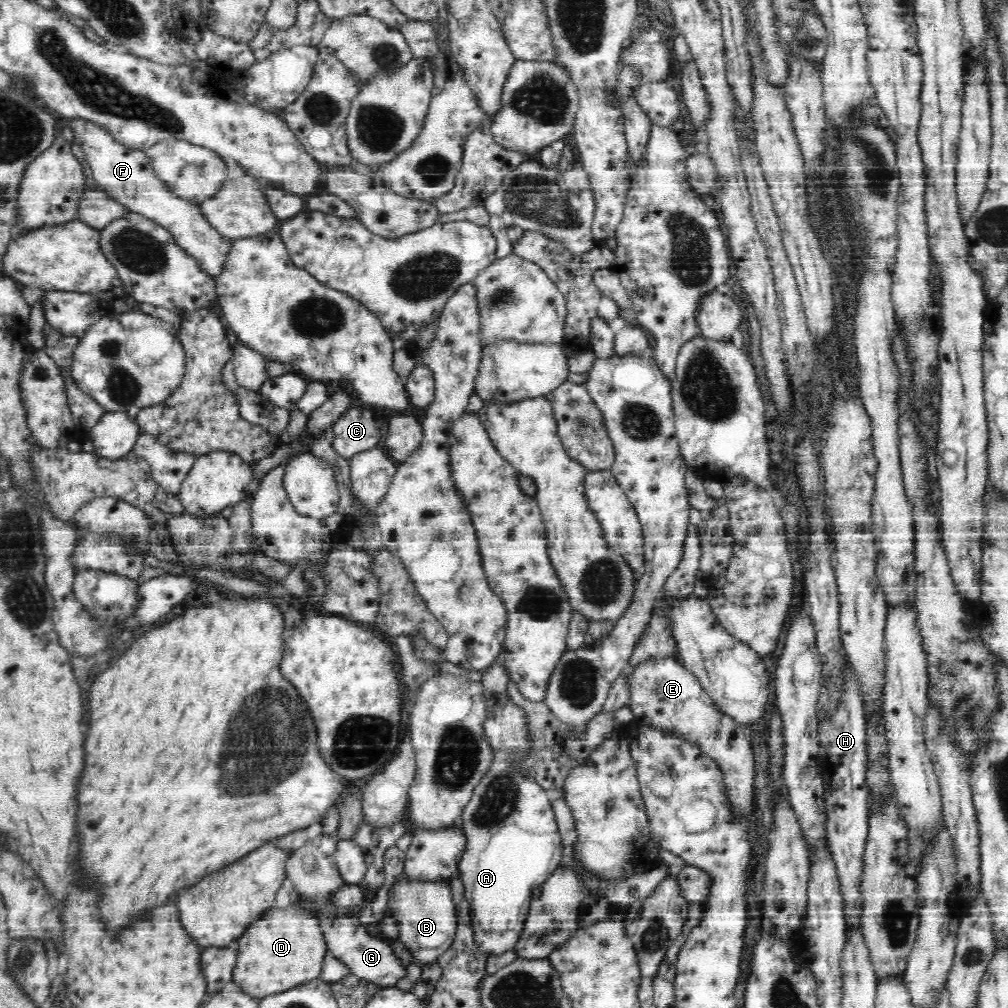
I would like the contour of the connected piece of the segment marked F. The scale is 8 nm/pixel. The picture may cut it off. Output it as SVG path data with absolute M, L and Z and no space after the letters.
M82 118L69 119L62 130L62 137L72 145L80 145L85 151L99 190L128 207L130 213L142 215L165 227L178 243L201 262L205 270L214 277L218 276L231 240L222 237L210 225L200 205L179 198L169 185L157 178L145 151L123 145L102 125Z

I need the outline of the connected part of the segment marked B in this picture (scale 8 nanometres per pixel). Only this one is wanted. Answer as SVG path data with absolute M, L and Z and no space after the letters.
M402 870L387 887L387 917L394 921L399 931L399 940L408 950L434 950L444 946L448 940L454 940L458 926L457 906L449 880L416 878Z

